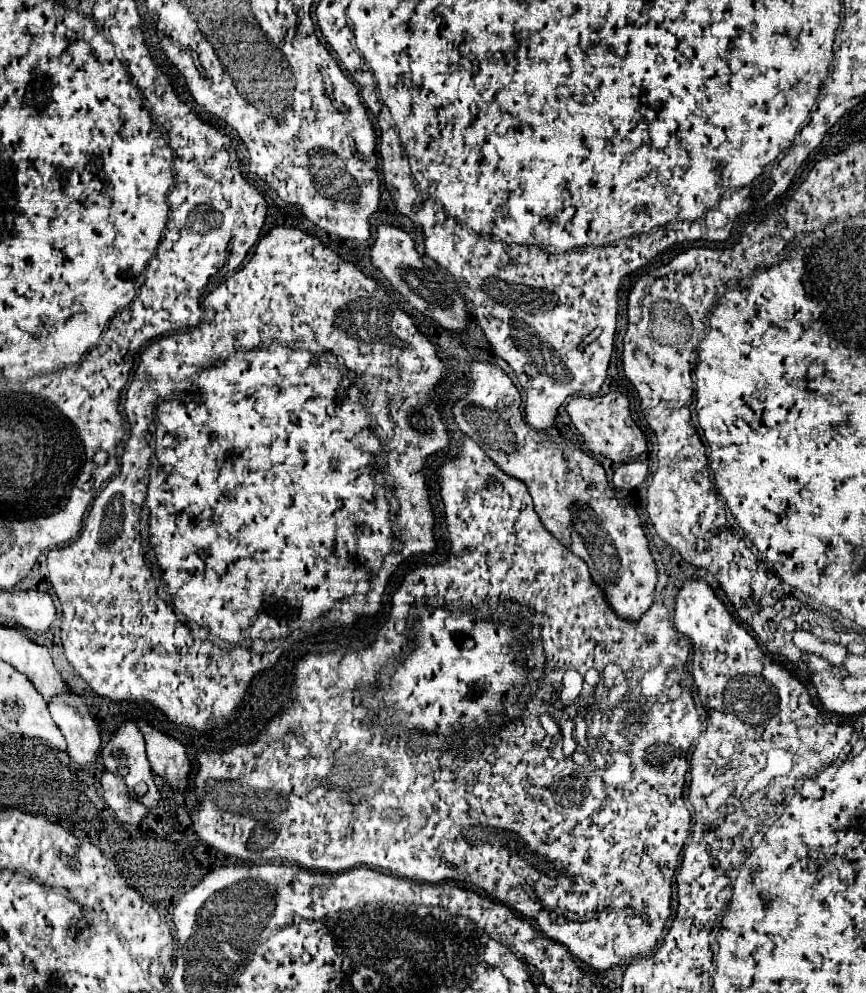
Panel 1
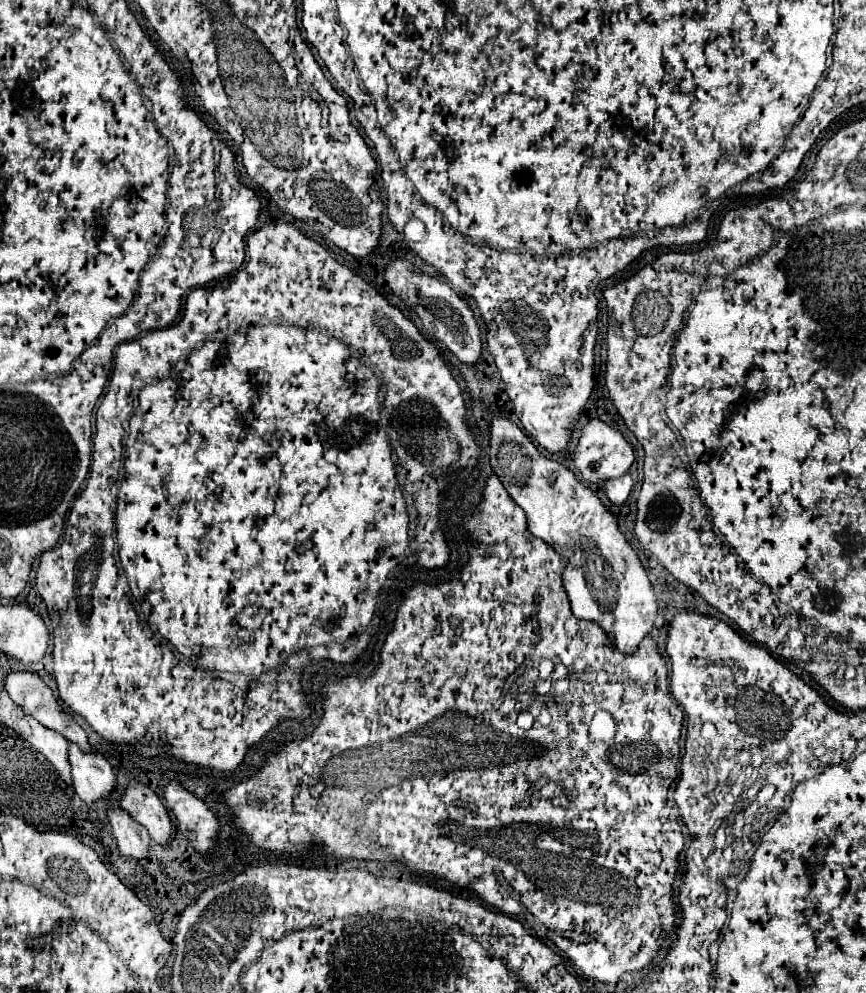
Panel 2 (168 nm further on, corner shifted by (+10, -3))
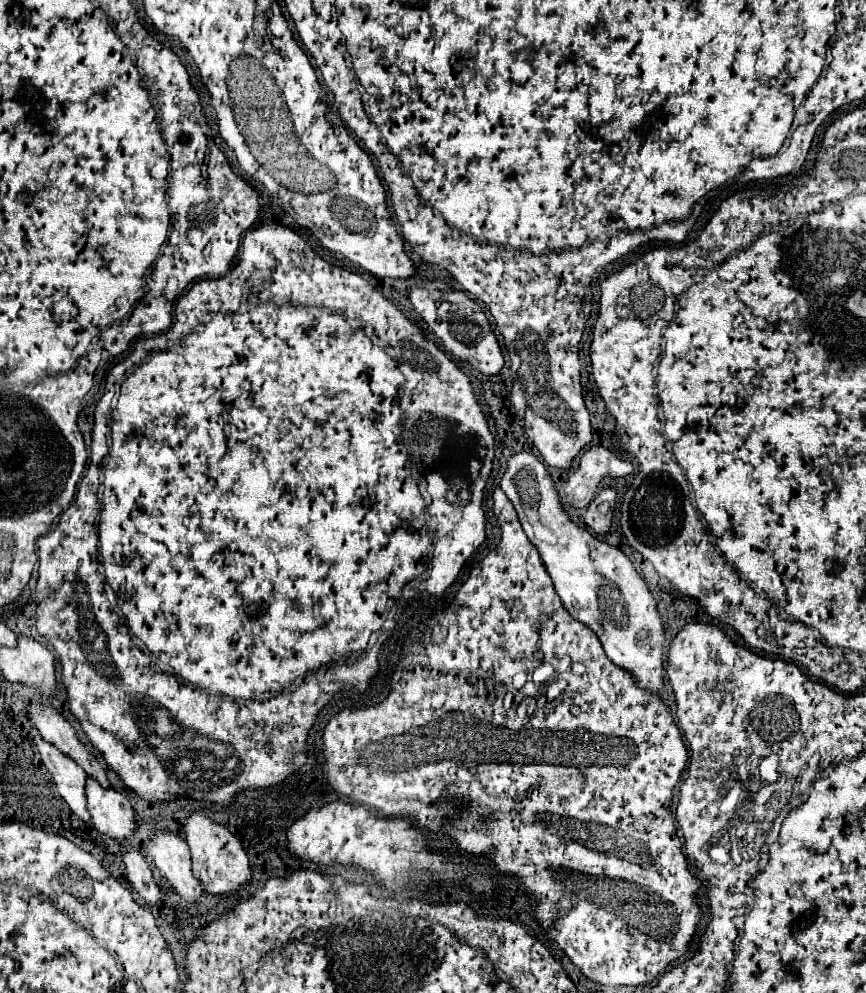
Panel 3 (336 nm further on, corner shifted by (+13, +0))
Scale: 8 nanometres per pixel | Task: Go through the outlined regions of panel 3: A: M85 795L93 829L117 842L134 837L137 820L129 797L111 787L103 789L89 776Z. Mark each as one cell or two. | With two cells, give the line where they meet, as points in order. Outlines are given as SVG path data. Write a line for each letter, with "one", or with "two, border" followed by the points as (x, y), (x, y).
A: one

